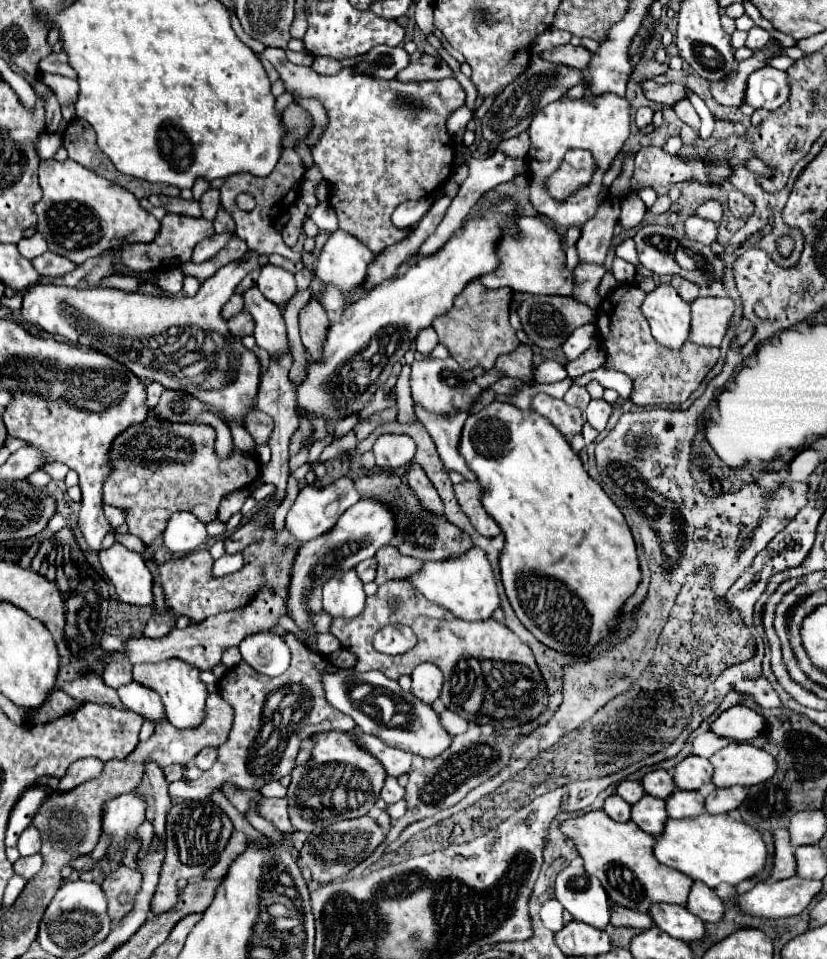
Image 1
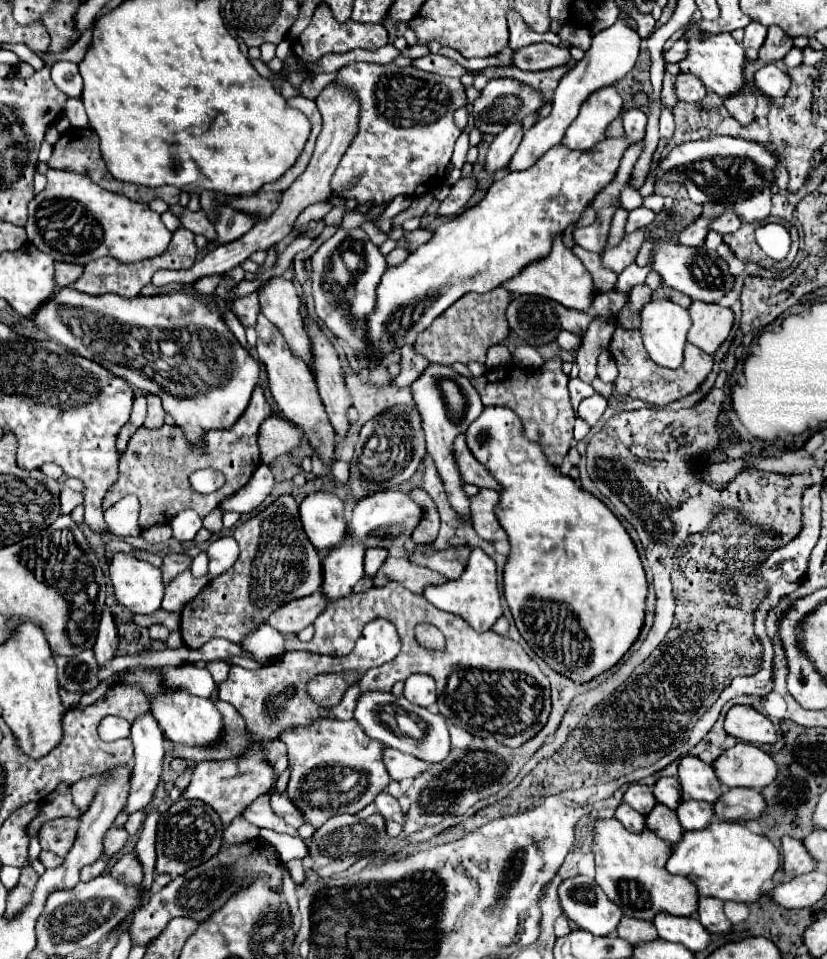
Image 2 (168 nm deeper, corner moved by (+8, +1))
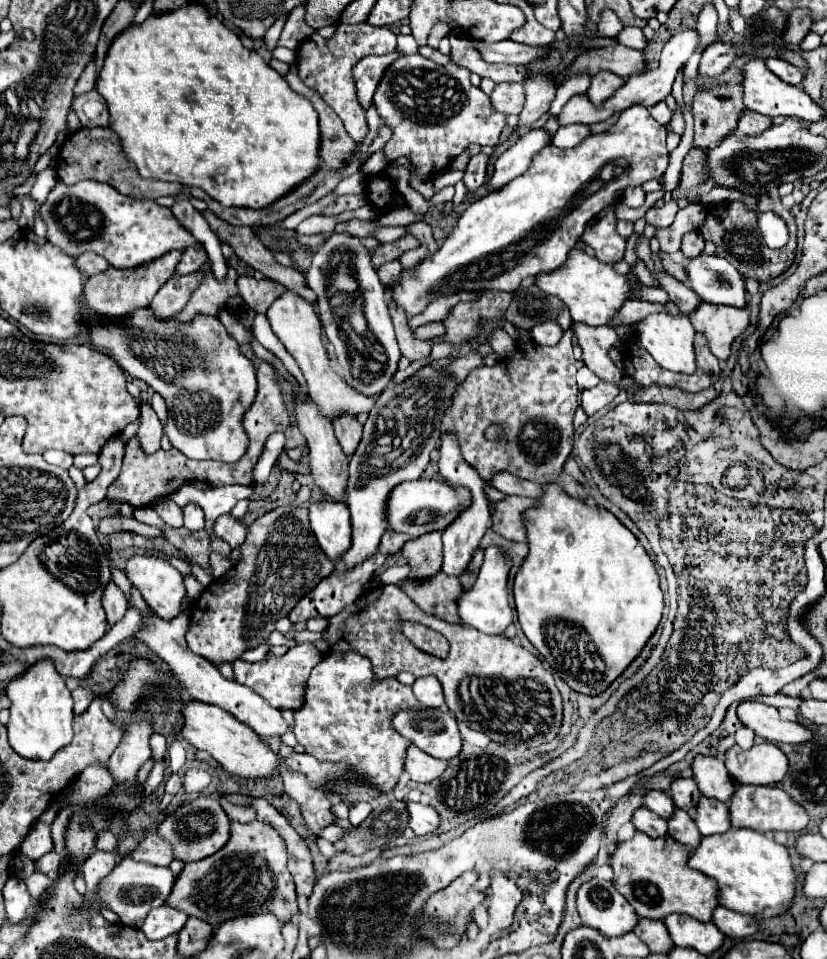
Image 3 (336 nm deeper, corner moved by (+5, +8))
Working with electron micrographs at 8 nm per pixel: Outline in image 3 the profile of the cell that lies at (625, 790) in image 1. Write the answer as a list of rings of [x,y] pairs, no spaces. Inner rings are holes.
[[[652,790],[644,796],[644,806],[652,812],[656,812],[660,818],[668,820],[672,818],[674,814],[674,802],[672,798],[666,794],[666,792],[658,792],[658,790]]]

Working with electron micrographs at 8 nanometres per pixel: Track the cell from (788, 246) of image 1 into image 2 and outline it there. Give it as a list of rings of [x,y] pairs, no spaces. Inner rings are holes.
[[[743,223],[739,231],[735,231],[731,235],[723,235],[723,241],[733,249],[733,253],[741,261],[755,261],[755,263],[759,263],[759,265],[763,265],[767,269],[785,271],[793,263],[793,259],[795,259],[795,253],[799,249],[799,241],[797,241],[797,229],[791,223],[783,223],[783,225],[791,231],[791,251],[789,251],[789,255],[783,261],[773,261],[755,243],[755,229],[759,227],[759,223]]]

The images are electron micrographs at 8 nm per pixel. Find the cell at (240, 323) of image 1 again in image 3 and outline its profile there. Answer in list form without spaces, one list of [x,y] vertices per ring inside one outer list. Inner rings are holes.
[[[240,276],[238,278],[238,290],[242,300],[258,314],[266,314],[266,310],[272,306],[272,302],[286,292],[284,286],[274,284],[272,280],[256,280],[252,276]]]

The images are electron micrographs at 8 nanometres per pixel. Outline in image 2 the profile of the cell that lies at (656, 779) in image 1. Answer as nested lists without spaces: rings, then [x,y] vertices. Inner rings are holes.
[[[661,777],[655,785],[653,785],[653,795],[659,803],[667,805],[669,809],[675,809],[681,801],[681,793],[679,793],[679,781],[675,777]]]

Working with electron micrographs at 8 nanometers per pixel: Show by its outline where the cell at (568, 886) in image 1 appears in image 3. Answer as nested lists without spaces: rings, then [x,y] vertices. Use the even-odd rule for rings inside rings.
[[[592,878],[578,890],[576,902],[584,926],[596,928],[604,936],[628,934],[638,924],[638,914],[612,882]]]

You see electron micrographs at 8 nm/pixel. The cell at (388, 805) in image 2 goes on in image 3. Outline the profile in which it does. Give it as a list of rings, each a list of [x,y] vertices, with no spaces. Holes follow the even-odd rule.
[[[406,802],[408,814],[410,814],[410,828],[416,836],[428,836],[434,834],[440,826],[440,814],[432,806]]]

